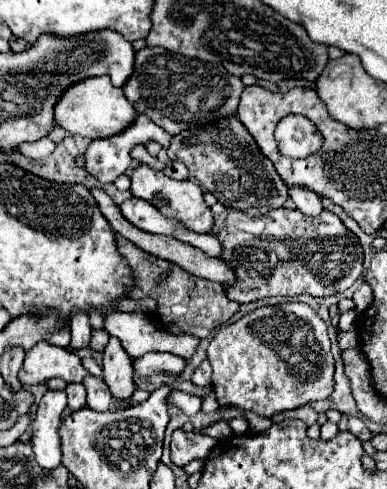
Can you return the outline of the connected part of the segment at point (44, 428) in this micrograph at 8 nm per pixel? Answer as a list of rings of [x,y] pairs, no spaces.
[[[46,391],[38,405],[38,415],[32,421],[32,449],[36,463],[42,469],[56,469],[62,461],[62,439],[58,427],[62,423],[62,411],[66,409],[64,391]]]

